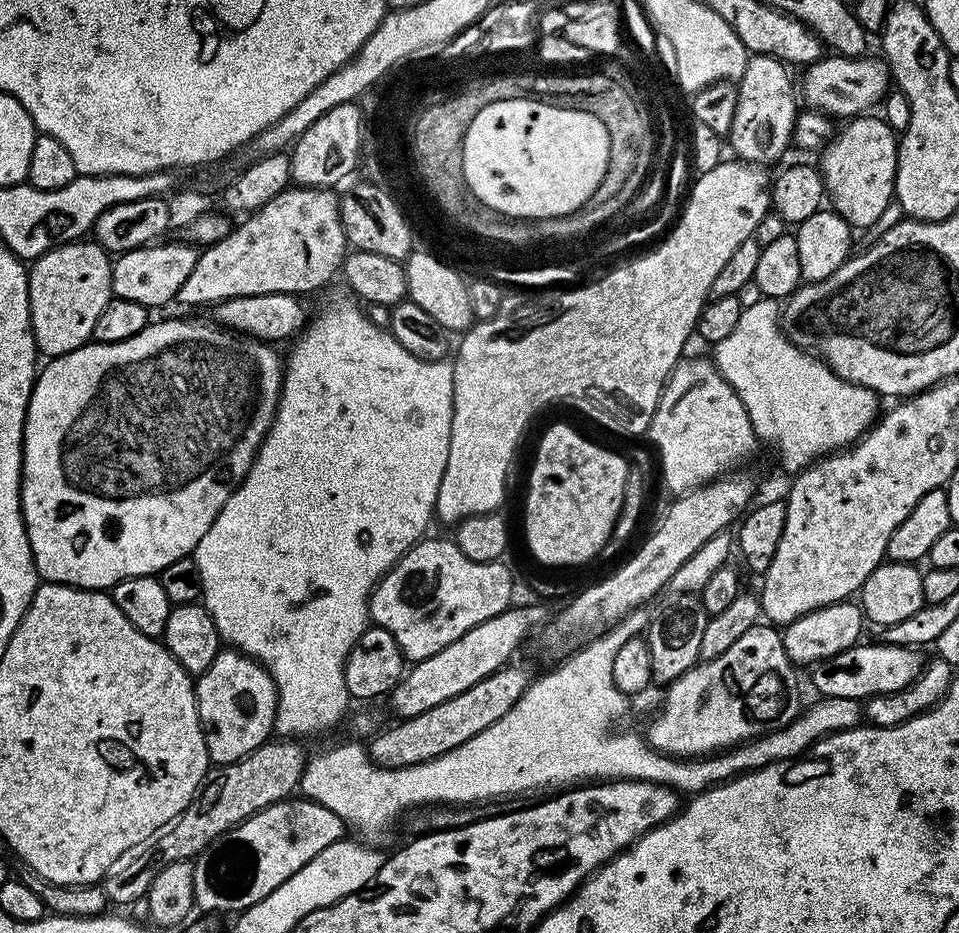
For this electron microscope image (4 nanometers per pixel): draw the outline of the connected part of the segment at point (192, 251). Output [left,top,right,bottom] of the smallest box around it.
[112,242,197,310]

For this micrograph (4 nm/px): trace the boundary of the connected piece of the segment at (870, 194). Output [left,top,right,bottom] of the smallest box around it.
[818,114,898,229]

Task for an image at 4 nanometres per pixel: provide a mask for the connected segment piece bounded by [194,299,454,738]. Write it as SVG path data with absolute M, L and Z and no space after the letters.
M348 299L348 300L340 300L340 301L338 301L338 302L337 302L337 304L336 304L336 305L334 305L334 306L333 306L333 308L324 308L324 309L322 309L322 310L321 310L321 312L320 312L320 313L318 313L318 314L317 314L317 316L316 316L316 313L315 313L315 315L313 315L313 316L312 316L312 317L311 317L311 319L309 319L309 321L308 321L308 323L307 323L307 325L306 325L306 327L305 327L305 329L304 329L304 331L303 331L303 332L301 332L301 333L300 333L300 335L299 335L299 336L297 336L297 337L295 337L295 339L293 339L293 340L292 340L292 341L291 341L291 344L290 344L290 347L292 347L292 349L290 349L290 350L289 350L289 352L288 352L288 356L287 356L287 352L286 352L286 359L285 359L285 360L284 360L284 361L283 361L283 364L282 364L282 383L281 383L281 385L280 385L280 401L279 401L279 402L278 402L278 406L277 406L277 407L276 407L276 416L275 416L275 417L274 417L274 419L273 419L273 420L272 420L272 425L271 425L271 426L270 426L270 427L269 427L269 428L268 428L268 433L267 433L267 434L266 434L266 435L264 435L264 441L263 441L263 442L262 442L262 446L261 446L261 447L260 447L260 449L259 449L259 450L258 450L258 454L257 454L257 455L256 455L256 457L255 457L255 458L254 458L254 462L253 462L253 463L252 463L252 465L251 465L251 466L250 466L250 470L249 470L249 471L248 471L248 473L247 473L247 474L246 474L246 478L245 478L245 479L244 479L244 481L243 481L243 482L241 482L241 484L239 484L239 485L238 485L238 487L236 487L236 488L235 488L235 490L233 490L233 492L232 492L232 493L231 493L231 494L230 494L230 498L229 498L229 499L228 499L228 501L227 501L227 502L226 502L226 506L222 506L222 510L221 510L221 511L220 511L220 513L219 513L219 514L218 514L218 518L214 518L214 526L210 526L210 530L206 530L206 534L202 534L202 542L198 542L198 546L197 546L197 547L196 547L196 550L195 550L195 553L194 553L194 559L195 559L195 562L196 562L196 564L197 564L197 568L198 568L198 574L200 574L200 575L201 575L201 590L202 590L202 603L203 603L203 606L204 606L204 608L205 608L205 610L207 610L207 611L208 611L208 613L209 613L209 614L210 614L210 618L214 618L214 626L218 626L218 634L219 634L219 635L220 635L220 638L221 638L221 641L223 641L223 643L224 643L224 644L225 644L225 645L227 645L227 647L228 647L228 648L229 648L229 649L232 649L232 650L235 650L235 651L237 651L237 652L243 652L243 653L244 653L244 655L246 655L246 656L251 656L251 657L252 657L252 659L254 659L254 660L257 660L257 661L258 661L258 663L259 663L259 664L260 664L260 665L262 665L262 666L263 666L263 668L264 668L264 669L266 669L266 671L267 671L267 672L269 672L269 673L270 673L270 675L271 675L271 676L272 676L272 681L273 681L273 682L274 682L274 686L275 686L275 687L276 687L276 727L275 727L275 731L276 731L276 732L277 732L277 733L279 733L279 732L281 732L281 734L282 734L282 735L284 735L284 736L281 736L281 737L284 737L284 738L296 738L296 737L292 737L292 736L312 736L312 735L314 735L314 734L315 734L315 732L324 732L324 731L326 731L326 730L327 730L327 728L332 728L332 727L334 727L334 726L335 726L335 724L336 724L336 723L338 723L338 722L339 722L339 720L340 720L340 719L342 719L342 718L343 718L343 716L344 716L344 711L346 711L346 710L347 710L347 708L348 708L348 704L349 704L349 705L350 705L350 697L349 697L349 694L348 694L348 691L347 691L347 690L346 690L346 678L345 678L345 677L344 677L344 663L345 663L345 662L346 662L346 658L347 658L347 657L348 657L348 655L349 655L349 654L350 654L350 650L351 650L351 649L352 649L352 647L353 647L353 646L354 646L354 642L358 642L358 638L362 638L362 634L363 634L363 633L364 633L364 632L365 632L365 630L366 630L366 629L367 629L367 628L368 628L368 627L370 627L370 617L369 617L369 614L368 614L368 601L369 601L369 600L371 600L371 599L372 599L372 592L373 592L373 591L374 591L374 589L376 589L376 585L377 585L377 584L379 584L379 583L380 583L380 581L381 581L381 579L382 579L382 577L383 577L383 576L384 576L384 575L386 575L386 573L387 573L387 572L388 572L388 571L389 571L389 570L390 570L390 569L392 569L392 568L393 568L393 567L394 567L394 566L395 566L395 565L396 565L396 563L397 563L397 562L399 562L399 561L400 561L400 560L401 560L401 558L402 558L402 557L404 557L404 556L405 556L405 555L406 555L406 553L407 553L407 552L409 552L409 551L410 551L410 549L412 549L412 546L413 546L413 544L415 544L415 543L417 543L417 541L419 541L419 540L420 540L420 539L421 539L421 537L423 537L423 536L424 536L424 535L425 535L425 533L427 533L427 532L424 532L424 531L426 531L426 530L427 530L427 528L428 528L428 523L430 523L430 522L431 522L431 523L433 523L433 520L434 520L434 513L435 513L435 510L436 510L436 499L437 499L437 498L438 498L438 486L442 486L442 474L443 474L443 473L444 473L444 471L445 471L445 470L446 470L446 462L447 462L447 461L448 461L448 451L449 451L449 450L450 450L450 434L451 434L451 433L452 433L452 399L453 399L453 398L454 398L454 382L453 382L453 381L452 381L452 364L451 364L451 363L448 363L448 362L445 362L445 361L444 361L444 360L423 360L423 359L422 359L422 358L418 358L418 357L417 357L417 356L415 356L415 355L414 355L414 354L410 354L410 350L406 350L406 349L405 349L405 348L404 348L404 347L402 347L402 346L401 346L401 345L400 345L400 343L398 343L398 342L397 342L397 340L396 340L396 339L394 339L394 338L393 338L393 337L392 337L392 334L391 334L391 331L388 331L388 330L385 330L385 329L384 329L384 332L383 332L383 330L382 330L382 329L380 329L380 328L379 328L379 326L378 326L378 325L376 325L376 324L375 324L375 322L374 322L374 321L372 321L372 320L367 320L367 318L366 318L366 317L364 317L364 312L363 312L363 310L364 310L364 311L365 311L365 309L364 309L364 308L363 308L363 307L361 307L361 305L360 305L360 304L359 304L359 303L356 303L356 302L353 302L353 301L352 301L352 300L351 300L351 299Z

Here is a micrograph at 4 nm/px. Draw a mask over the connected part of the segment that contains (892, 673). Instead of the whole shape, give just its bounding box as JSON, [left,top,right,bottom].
[811,642,926,702]

